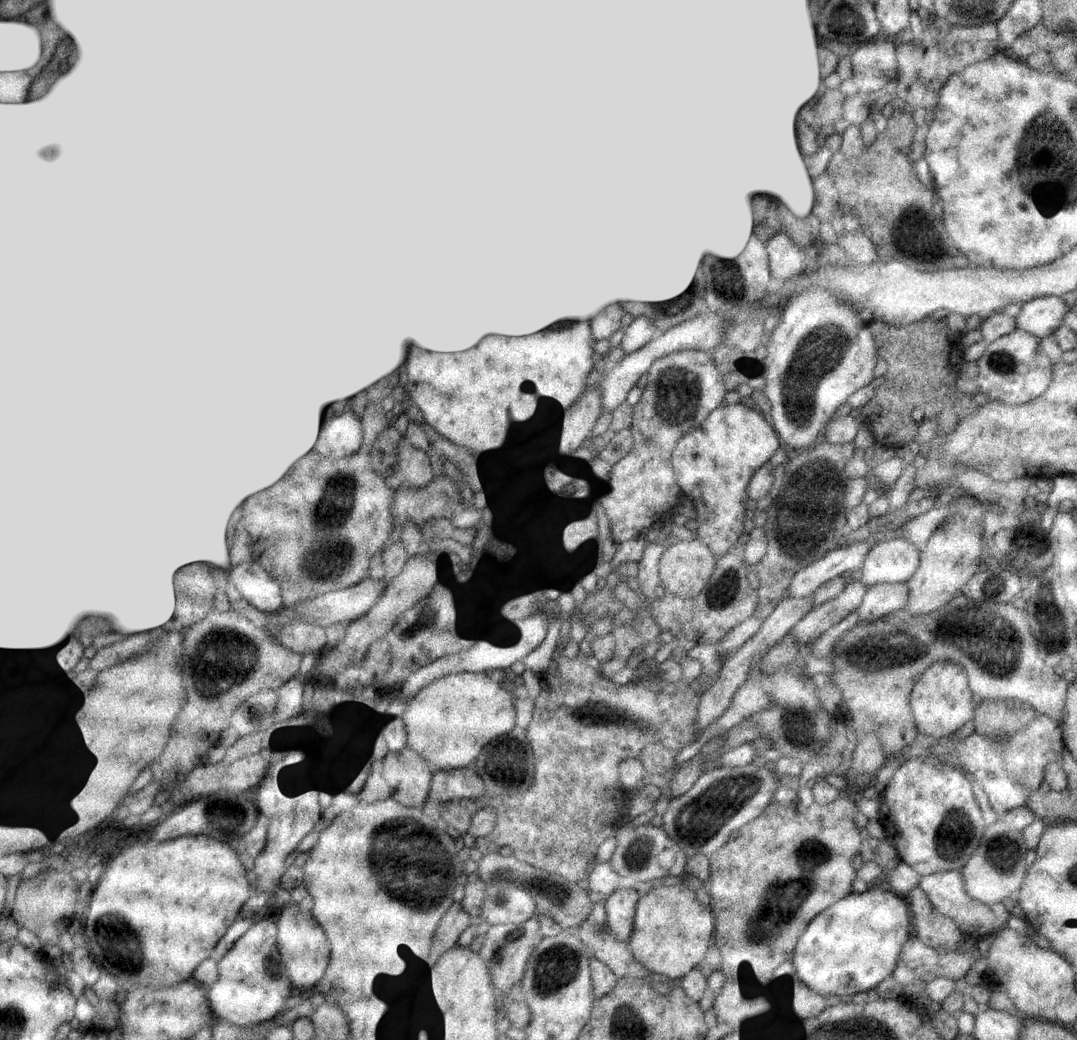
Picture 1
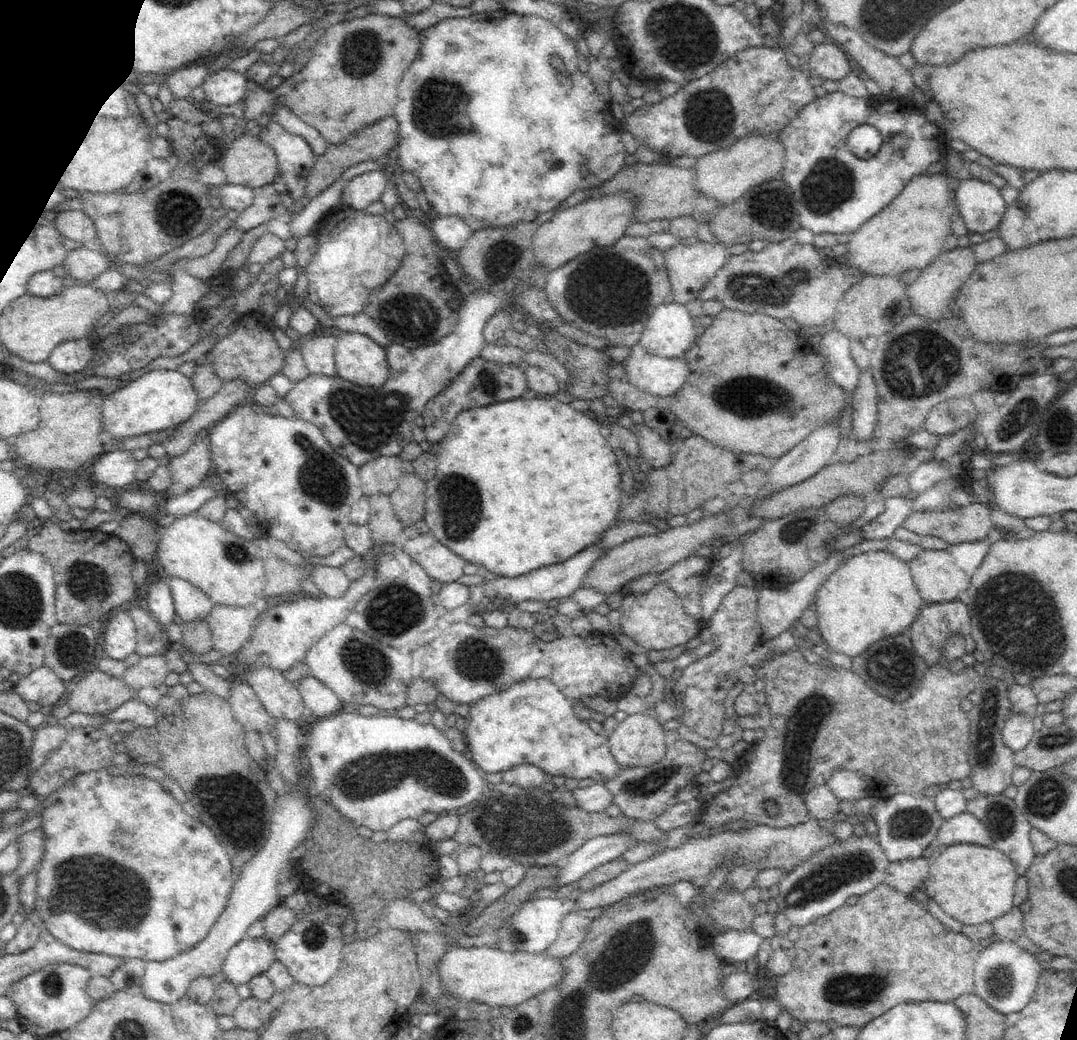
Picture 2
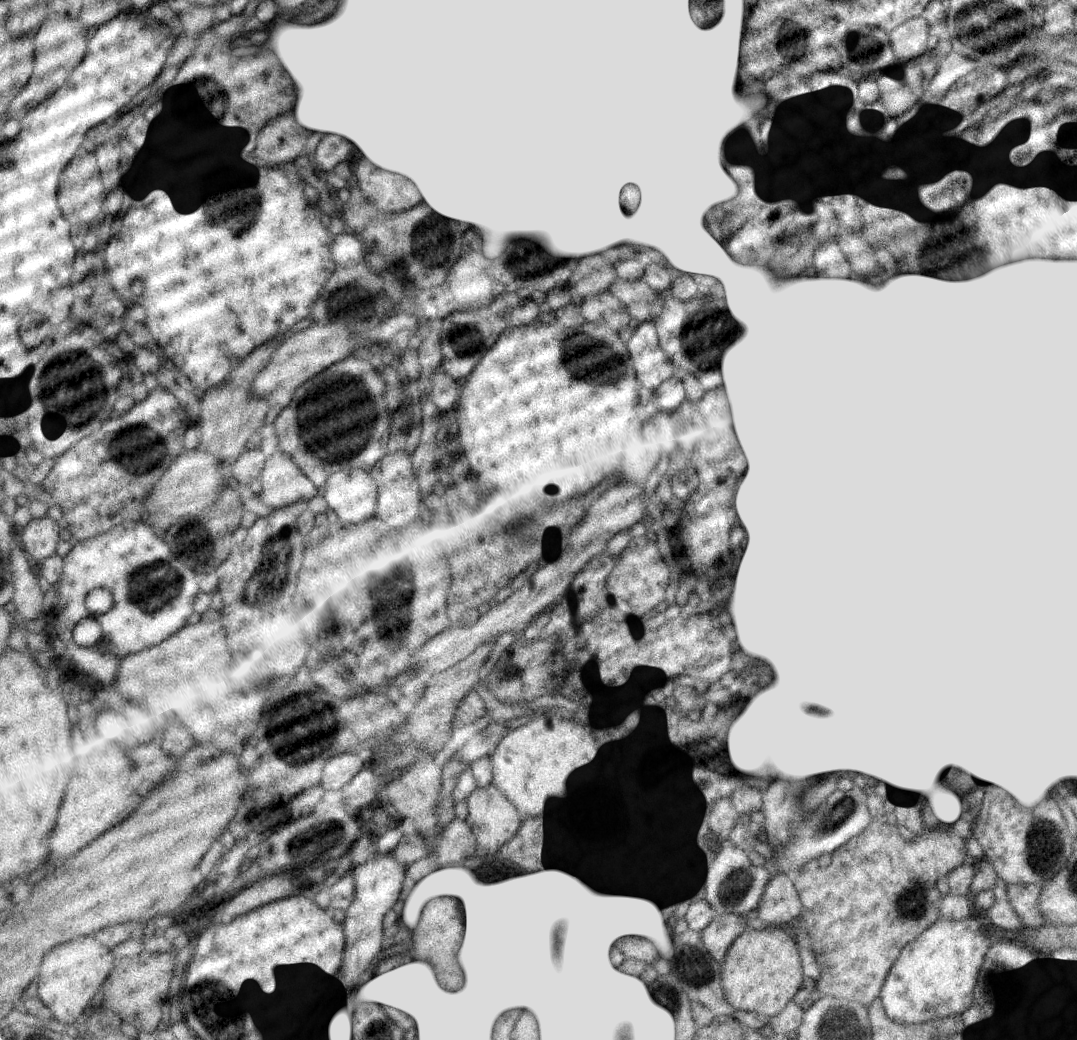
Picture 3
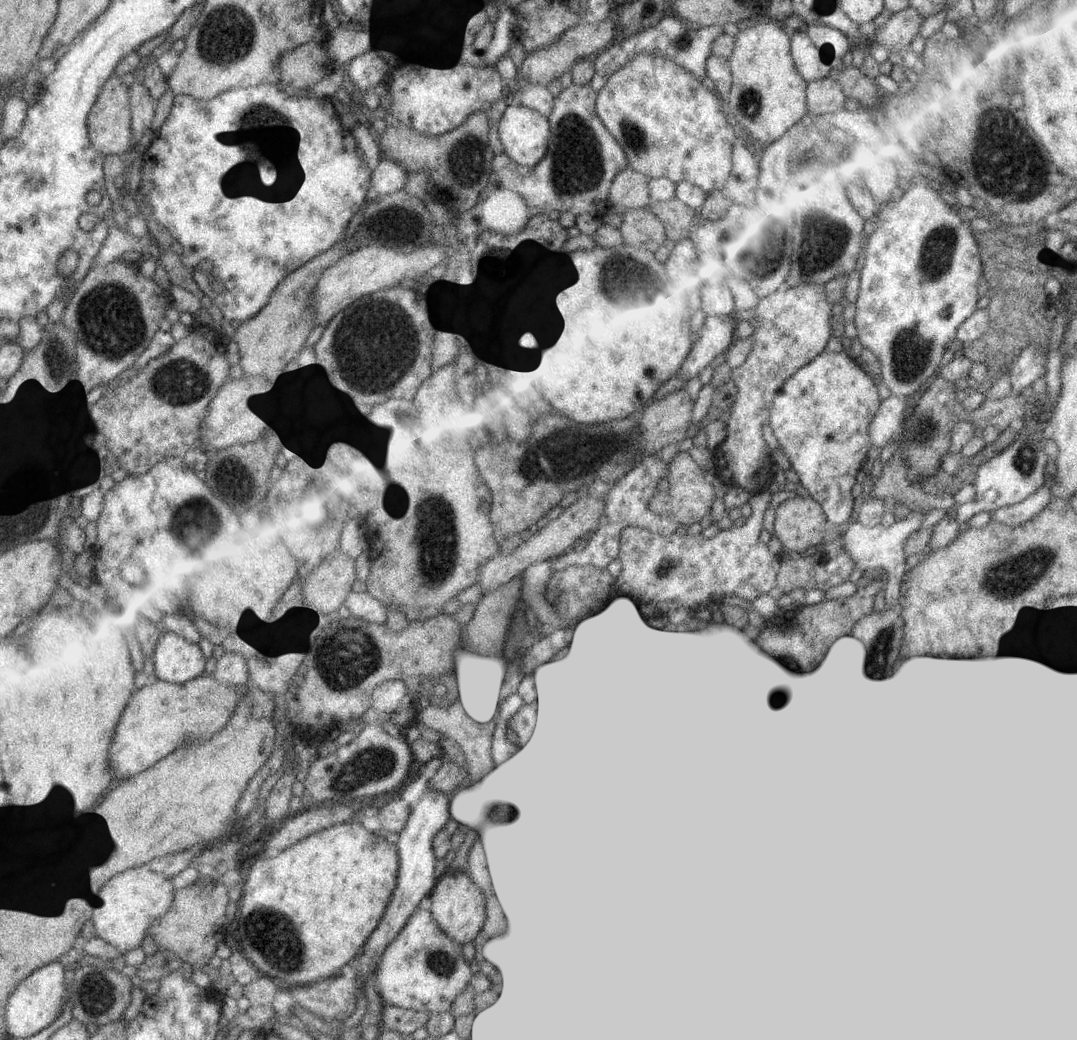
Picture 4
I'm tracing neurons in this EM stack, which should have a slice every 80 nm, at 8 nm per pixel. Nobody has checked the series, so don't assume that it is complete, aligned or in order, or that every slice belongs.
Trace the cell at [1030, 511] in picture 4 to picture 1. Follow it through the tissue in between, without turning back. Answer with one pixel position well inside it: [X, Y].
[880, 600]

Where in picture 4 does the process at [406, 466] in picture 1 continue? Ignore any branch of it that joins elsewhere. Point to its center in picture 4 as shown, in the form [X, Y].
[517, 421]

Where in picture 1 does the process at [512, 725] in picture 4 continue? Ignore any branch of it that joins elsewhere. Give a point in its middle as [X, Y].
[409, 776]

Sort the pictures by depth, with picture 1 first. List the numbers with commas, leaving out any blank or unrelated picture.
1, 2, 3, 4

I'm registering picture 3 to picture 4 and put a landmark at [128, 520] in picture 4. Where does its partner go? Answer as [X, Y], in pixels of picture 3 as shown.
[87, 583]

